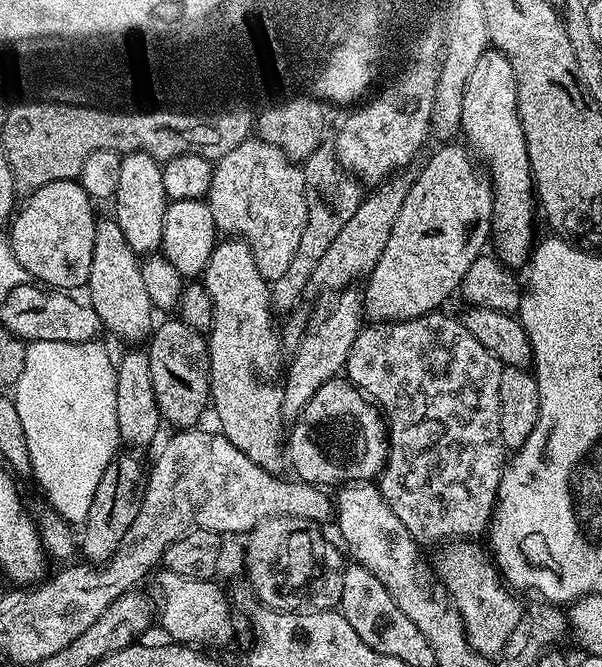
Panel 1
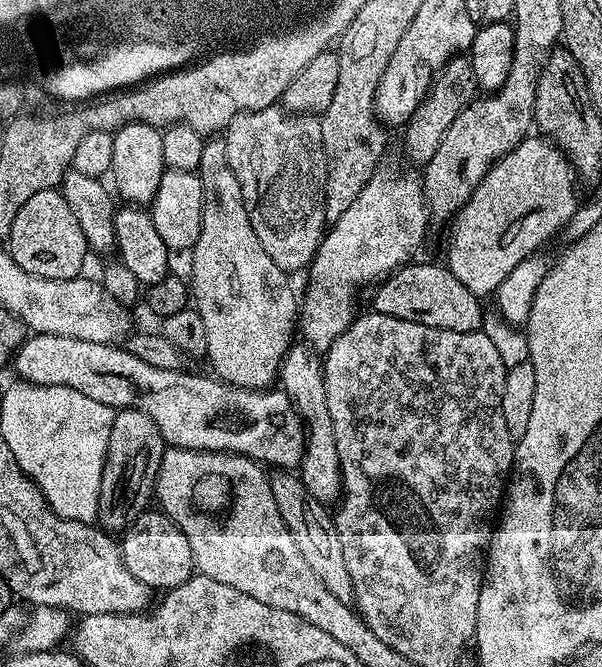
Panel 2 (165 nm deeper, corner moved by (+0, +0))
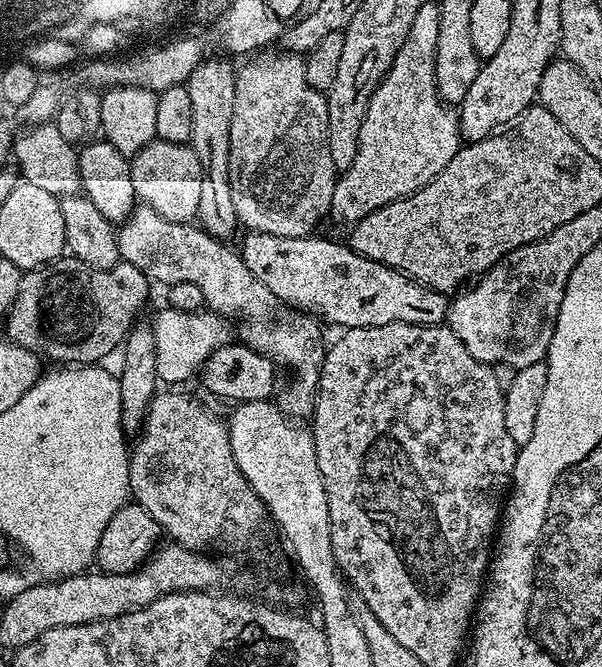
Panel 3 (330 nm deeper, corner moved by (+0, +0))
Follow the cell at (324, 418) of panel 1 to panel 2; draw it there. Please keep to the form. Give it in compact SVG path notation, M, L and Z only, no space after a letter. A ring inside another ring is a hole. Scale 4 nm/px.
M32 334L25 339L20 345L20 349L16 351L14 357L14 369L21 381L37 384L38 386L66 386L70 390L78 390L78 394L86 394L86 398L94 398L94 402L102 402L106 406L110 406L113 410L122 408L133 408L134 410L142 410L149 418L150 422L154 422L154 426L158 426L158 430L162 434L165 445L173 448L185 448L186 450L202 450L203 452L237 452L240 456L248 456L251 460L259 462L261 465L269 466L273 464L276 470L296 470L299 469L300 459L304 453L304 435L299 416L296 409L288 400L288 396L283 390L257 390L254 388L239 388L233 384L226 384L222 380L208 376L195 376L192 372L184 372L180 368L174 370L161 370L158 366L150 366L150 362L142 362L142 358L138 358L134 354L128 352L127 347L117 346L115 344L103 344L102 342L82 342L82 338L62 338L54 334Z

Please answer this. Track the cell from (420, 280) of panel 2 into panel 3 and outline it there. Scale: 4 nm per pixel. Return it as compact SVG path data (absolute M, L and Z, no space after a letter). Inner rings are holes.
M251 230L243 234L244 241L238 244L238 251L242 262L246 262L250 274L254 274L254 278L258 278L258 282L262 282L262 286L266 286L270 294L283 300L289 308L304 314L315 313L325 325L337 324L337 329L347 330L387 324L443 325L448 319L450 300L445 293L414 279L413 276L408 276L405 272L387 268L385 264L375 264L368 256L359 256L347 243L323 240L320 234L298 238L286 238L282 234L266 234Z

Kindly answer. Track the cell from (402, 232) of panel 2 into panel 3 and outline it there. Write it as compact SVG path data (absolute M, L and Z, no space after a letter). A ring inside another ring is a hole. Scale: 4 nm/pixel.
M435 3L422 5L406 42L368 103L358 154L334 186L333 217L355 222L391 200L414 194L430 183L462 147L457 109L444 103L436 85L439 17Z

